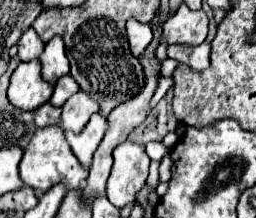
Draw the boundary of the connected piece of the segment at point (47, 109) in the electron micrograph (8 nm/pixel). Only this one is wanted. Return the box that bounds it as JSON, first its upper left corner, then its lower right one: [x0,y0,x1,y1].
[34,103,60,127]

